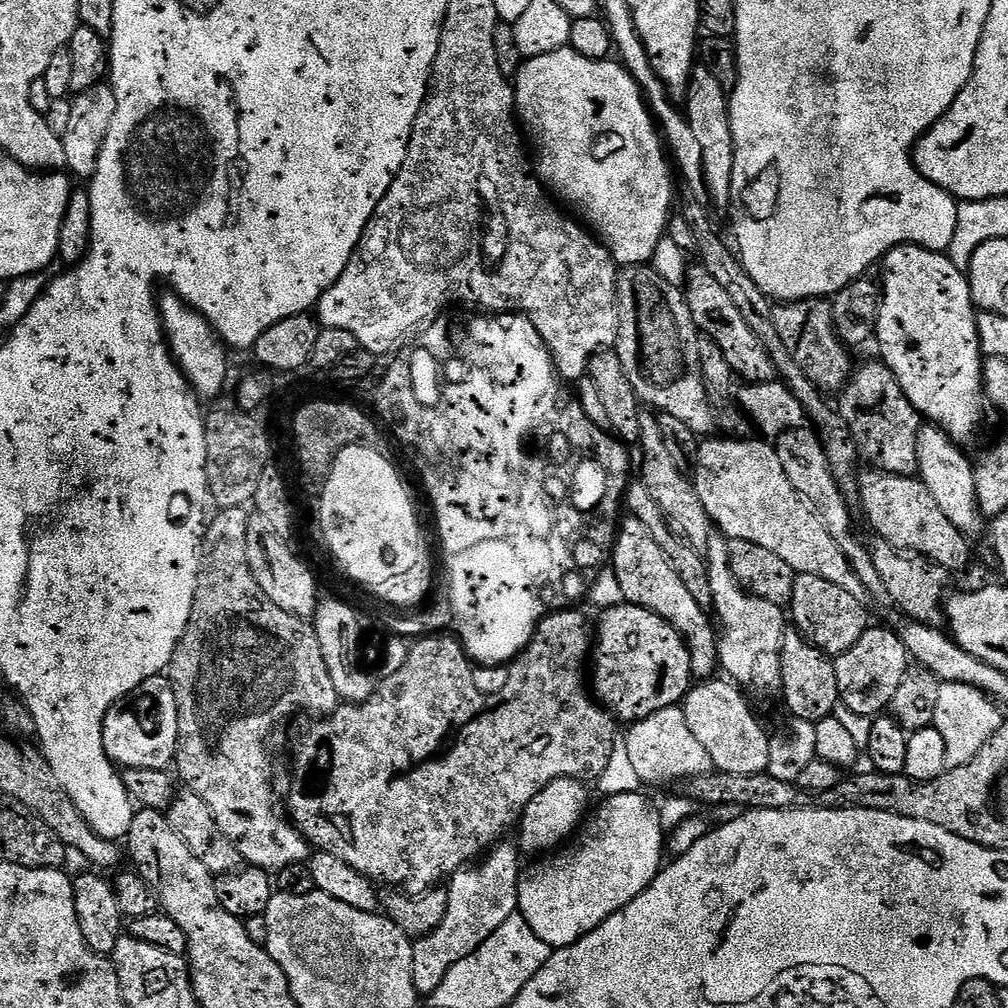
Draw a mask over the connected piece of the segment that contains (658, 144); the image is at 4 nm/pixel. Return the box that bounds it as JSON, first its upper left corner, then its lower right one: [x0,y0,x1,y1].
[514,46,674,265]

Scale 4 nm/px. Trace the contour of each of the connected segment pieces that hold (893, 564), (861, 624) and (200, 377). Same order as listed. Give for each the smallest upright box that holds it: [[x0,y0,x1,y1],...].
[[867,536,954,627],[790,574,870,656],[158,294,230,401]]

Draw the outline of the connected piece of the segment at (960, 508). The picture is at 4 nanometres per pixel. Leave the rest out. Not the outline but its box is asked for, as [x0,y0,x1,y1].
[918,426,986,538]

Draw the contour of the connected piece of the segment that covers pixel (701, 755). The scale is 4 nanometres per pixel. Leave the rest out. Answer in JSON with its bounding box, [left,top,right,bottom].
[622,707,713,785]

